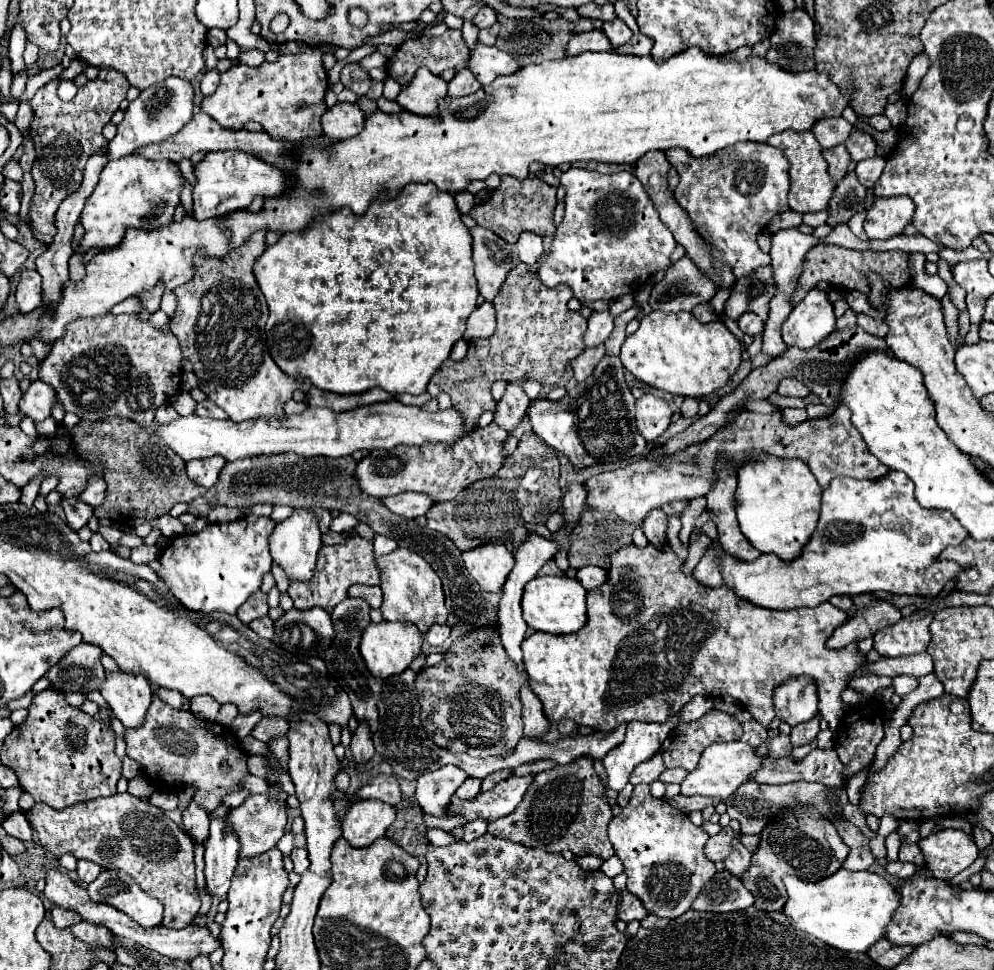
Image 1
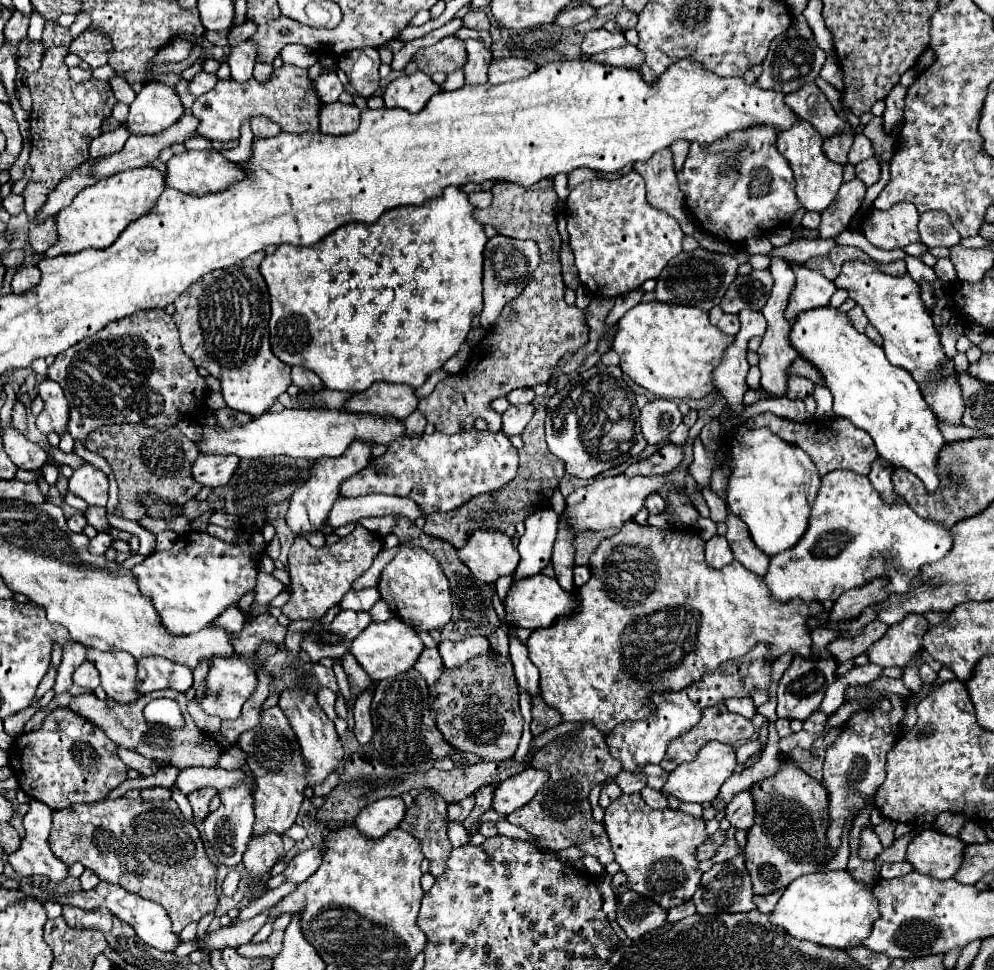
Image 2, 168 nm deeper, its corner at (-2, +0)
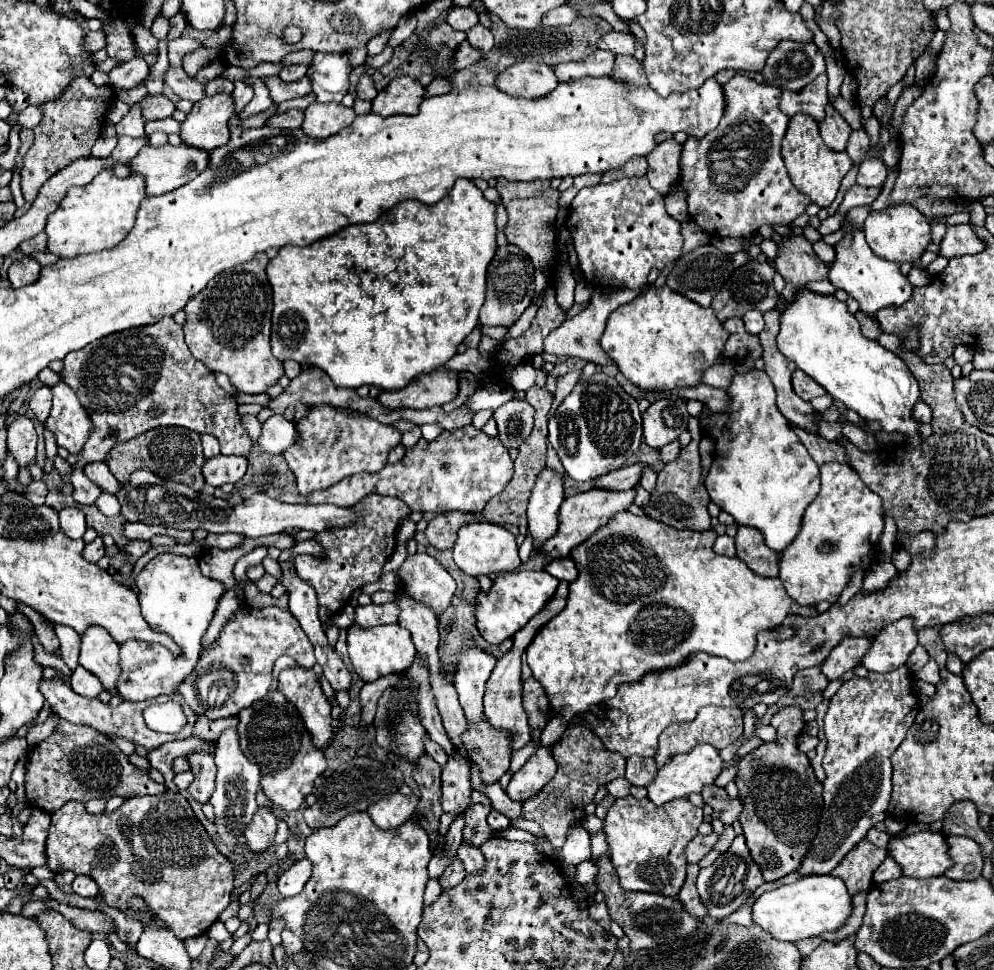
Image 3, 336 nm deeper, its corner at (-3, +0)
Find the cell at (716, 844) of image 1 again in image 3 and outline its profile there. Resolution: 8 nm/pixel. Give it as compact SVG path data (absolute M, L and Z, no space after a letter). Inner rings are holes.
M711 832L709 836L703 836L703 834L697 834L685 848L685 860L689 864L697 864L707 852L711 852L711 848L715 846L715 842L719 840L719 836L715 832Z

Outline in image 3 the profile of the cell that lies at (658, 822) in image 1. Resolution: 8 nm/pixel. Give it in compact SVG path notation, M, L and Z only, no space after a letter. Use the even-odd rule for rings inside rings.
M625 796L615 800L603 820L603 832L609 844L611 862L619 876L621 888L633 892L655 892L663 896L677 896L685 882L685 868L687 868L685 846L689 844L689 840L697 836L697 828L701 822L703 822L701 808L693 806L687 798L677 798L663 806L655 806L649 798L637 800L633 796Z

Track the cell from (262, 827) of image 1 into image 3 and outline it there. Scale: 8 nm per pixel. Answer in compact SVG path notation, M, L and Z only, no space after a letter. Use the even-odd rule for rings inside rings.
M271 690L269 696L239 712L237 730L241 736L241 750L249 756L249 760L261 766L261 788L267 798L273 804L283 806L287 814L297 810L305 796L313 790L317 776L327 768L321 748L313 744L297 708L293 708L279 690Z

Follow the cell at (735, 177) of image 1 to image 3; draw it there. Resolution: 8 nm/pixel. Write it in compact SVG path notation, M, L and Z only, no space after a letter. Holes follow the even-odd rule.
M737 74L725 86L725 112L719 126L705 134L703 138L687 138L681 156L681 186L687 192L687 204L691 218L713 236L733 236L747 238L753 236L765 224L789 224L801 216L811 202L809 196L799 192L785 170L783 158L779 154L781 140L785 136L789 116L781 112L781 88L757 84L753 78Z

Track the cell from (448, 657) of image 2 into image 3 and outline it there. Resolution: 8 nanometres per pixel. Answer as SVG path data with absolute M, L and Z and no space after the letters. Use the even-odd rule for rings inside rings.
M469 648L459 656L455 688L469 724L477 724L483 720L485 682L489 680L495 662L497 660L493 656L479 648Z

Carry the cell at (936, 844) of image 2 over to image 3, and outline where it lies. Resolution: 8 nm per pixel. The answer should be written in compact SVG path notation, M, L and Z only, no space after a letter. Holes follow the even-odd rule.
M917 832L901 838L891 838L887 844L889 854L899 864L903 876L931 878L941 876L949 864L947 844L939 832Z

